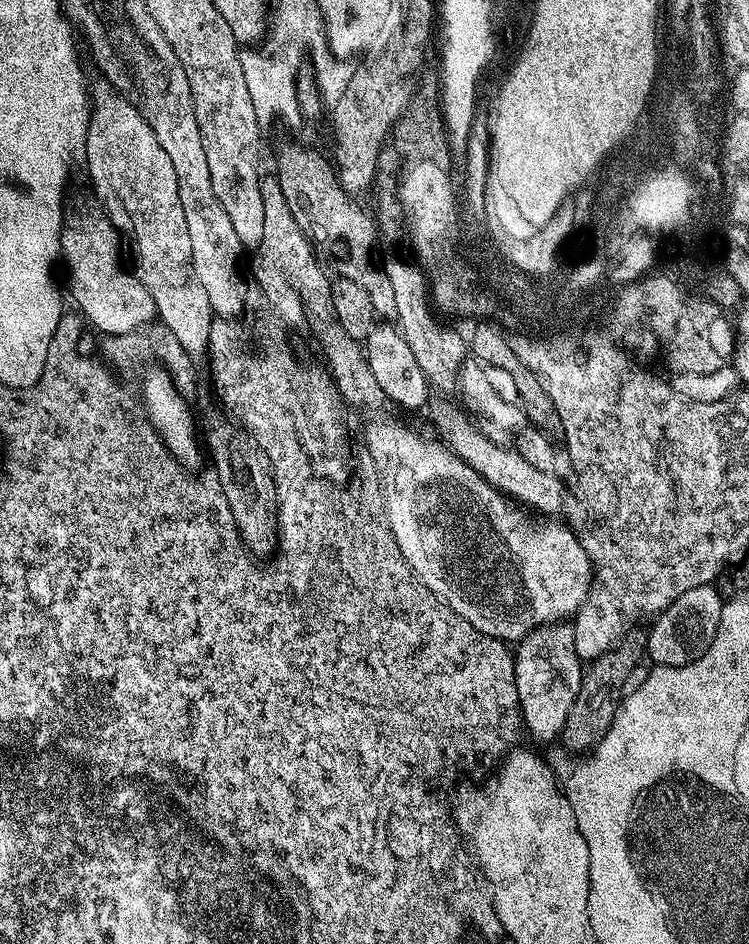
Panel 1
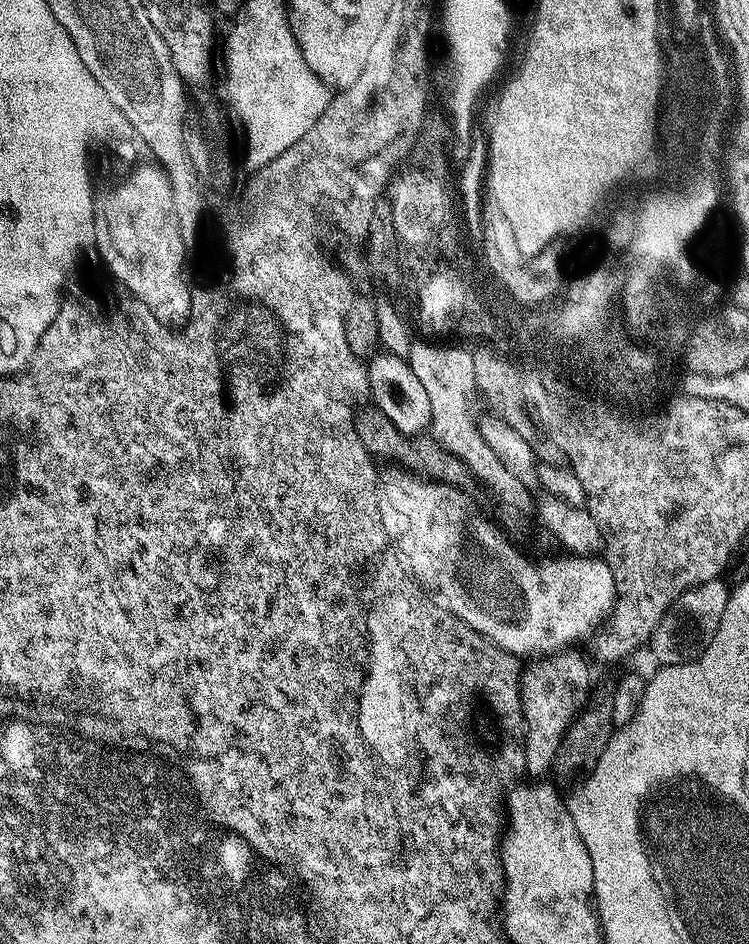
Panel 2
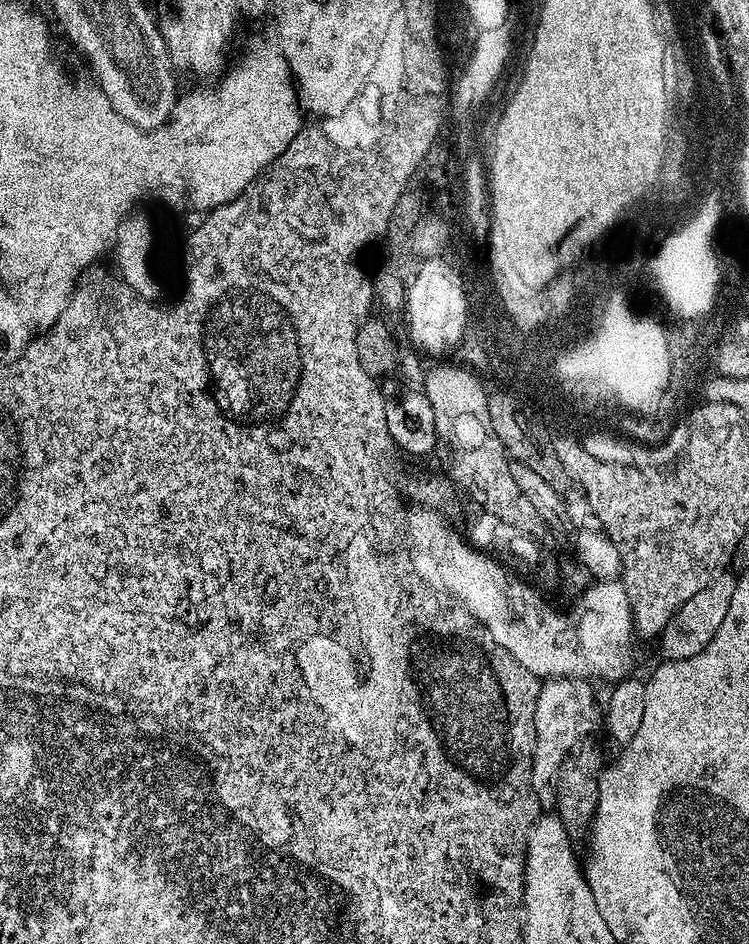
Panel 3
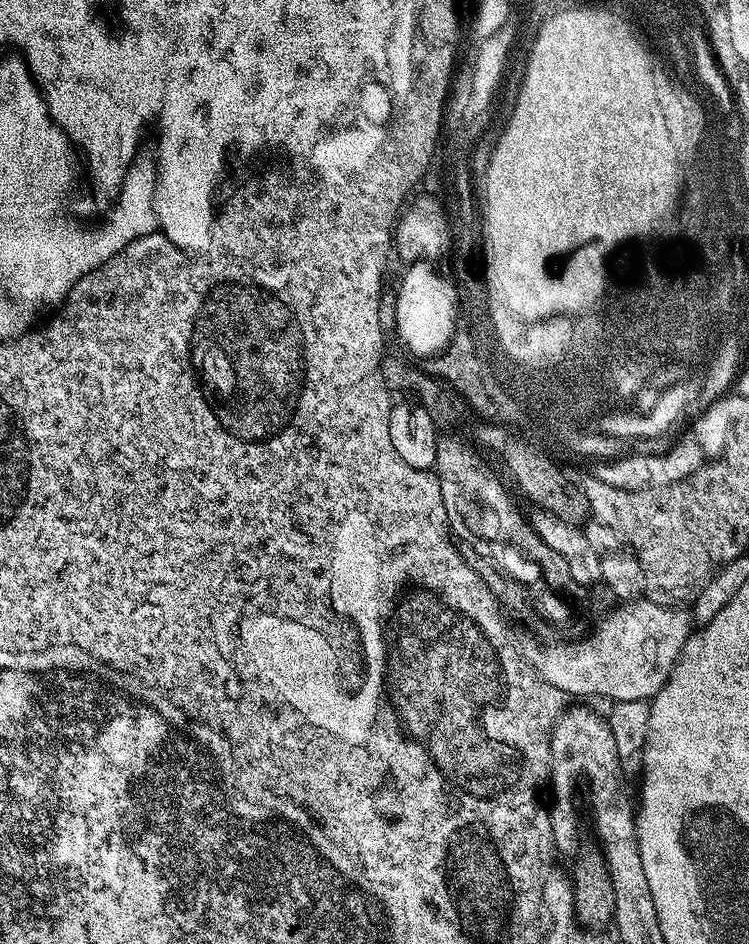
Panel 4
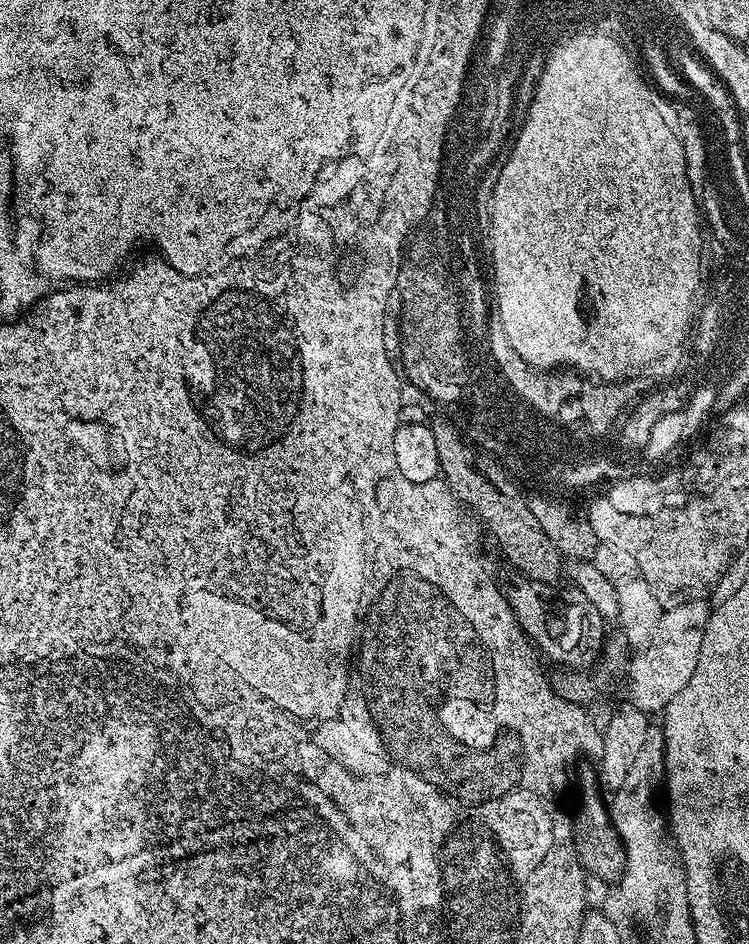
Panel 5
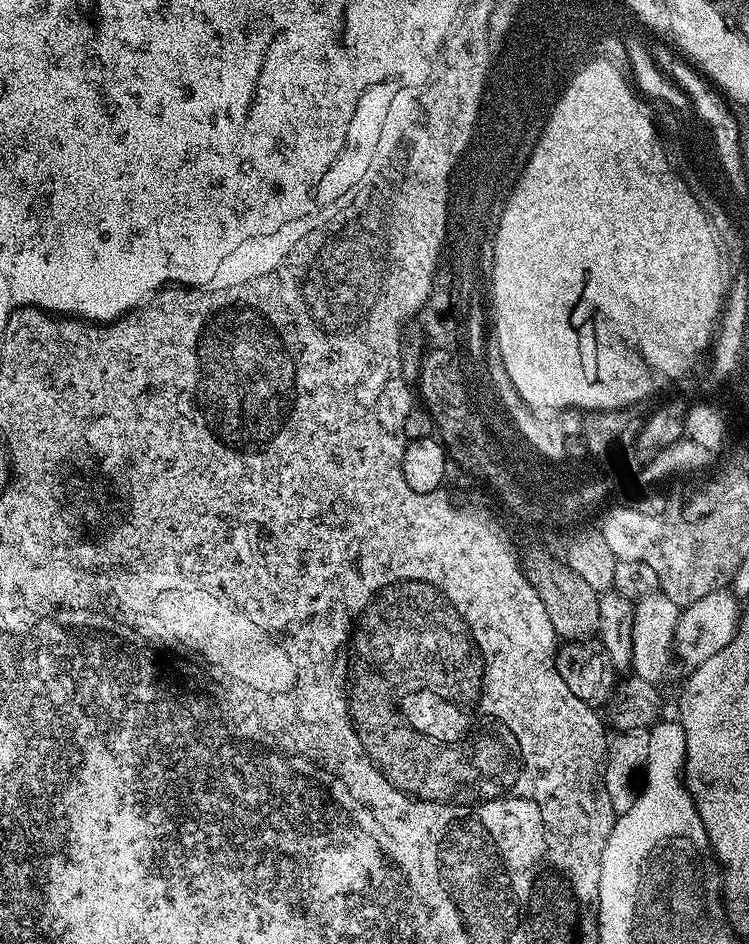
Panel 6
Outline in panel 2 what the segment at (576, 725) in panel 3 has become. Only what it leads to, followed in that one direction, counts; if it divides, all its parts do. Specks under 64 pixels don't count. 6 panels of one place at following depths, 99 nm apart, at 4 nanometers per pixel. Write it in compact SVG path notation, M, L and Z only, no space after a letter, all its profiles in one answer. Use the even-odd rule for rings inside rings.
M576 650L557 652L529 664L532 665L529 668L527 665L523 669L520 682L526 750L524 770L529 777L532 775L532 778L544 778L551 773L554 754L566 730L589 703L588 687L592 684L592 676L588 673L587 662L576 653Z

